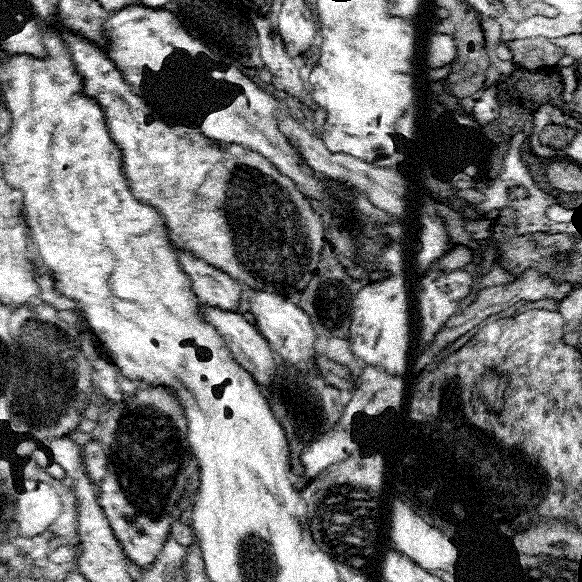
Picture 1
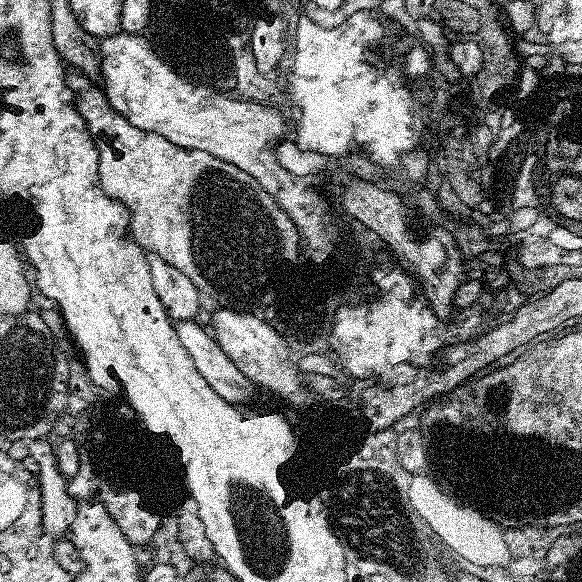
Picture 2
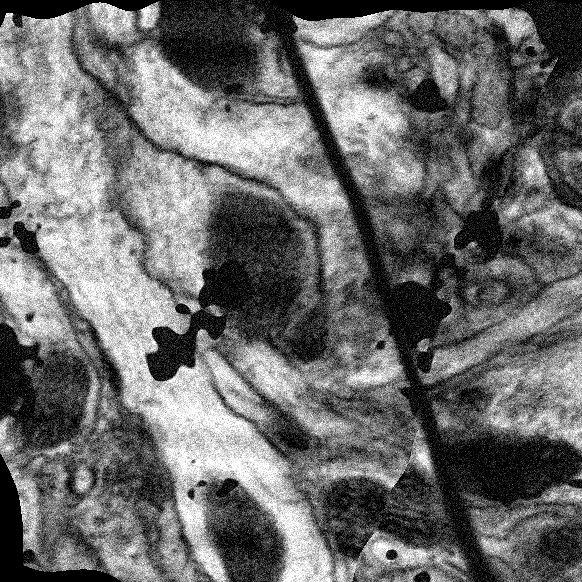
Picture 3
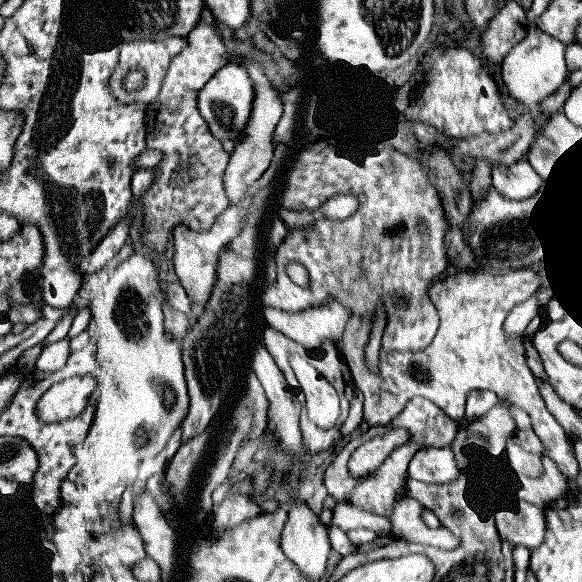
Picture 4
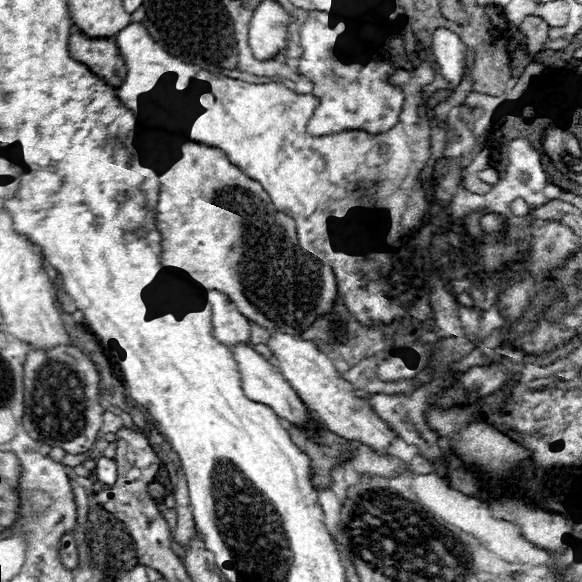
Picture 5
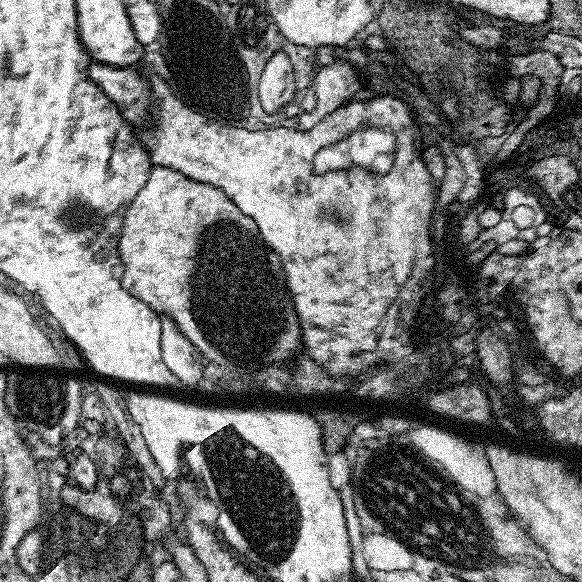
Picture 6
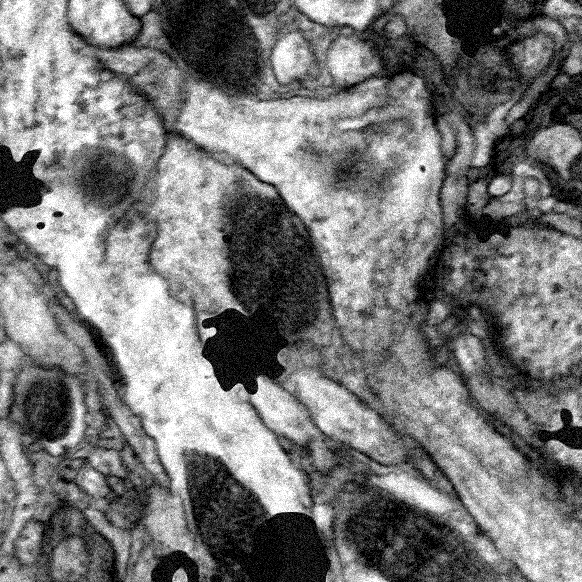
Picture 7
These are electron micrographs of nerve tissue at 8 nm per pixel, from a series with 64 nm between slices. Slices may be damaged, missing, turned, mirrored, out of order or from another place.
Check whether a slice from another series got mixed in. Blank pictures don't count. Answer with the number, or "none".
4

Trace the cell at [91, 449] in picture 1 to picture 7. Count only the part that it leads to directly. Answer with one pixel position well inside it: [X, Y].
[93, 483]

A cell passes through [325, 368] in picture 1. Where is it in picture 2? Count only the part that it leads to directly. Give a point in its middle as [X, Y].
[330, 389]

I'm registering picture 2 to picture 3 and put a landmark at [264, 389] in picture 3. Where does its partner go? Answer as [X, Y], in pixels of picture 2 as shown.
[259, 377]

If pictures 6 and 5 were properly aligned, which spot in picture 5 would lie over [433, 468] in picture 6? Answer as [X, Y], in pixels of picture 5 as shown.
[425, 513]

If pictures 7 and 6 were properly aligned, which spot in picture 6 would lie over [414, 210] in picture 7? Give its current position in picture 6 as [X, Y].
[403, 255]

